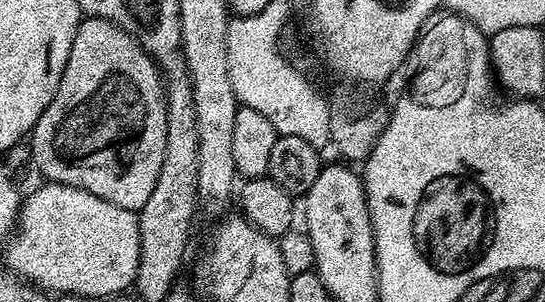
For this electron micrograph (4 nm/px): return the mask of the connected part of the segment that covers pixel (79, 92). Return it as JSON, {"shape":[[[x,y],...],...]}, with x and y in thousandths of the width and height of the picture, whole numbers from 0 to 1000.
{"shape":[[[174,53],[152,63],[143,83],[132,179],[125,179],[125,219],[117,219],[117,245],[110,258],[110,285],[103,285],[103,311],[95,338],[88,338],[88,364],[73,377],[61,437],[51,454],[51,487],[64,543],[79,570],[83,593],[95,609],[116,609],[147,629],[161,629],[161,642],[176,642],[176,656],[191,656],[191,669],[206,669],[206,682],[220,682],[228,695],[251,705],[272,669],[279,626],[286,616],[286,589],[294,589],[294,550],[301,540],[301,470],[308,457],[308,404],[305,401],[305,308],[301,301],[301,252],[275,182],[253,146],[253,129],[235,113],[220,86]]]}

